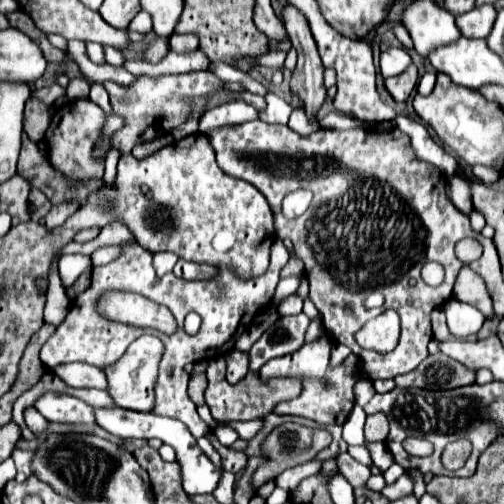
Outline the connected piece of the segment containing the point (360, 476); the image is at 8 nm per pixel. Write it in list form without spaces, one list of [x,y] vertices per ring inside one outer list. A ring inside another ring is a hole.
[[[340,453],[338,455],[338,467],[344,473],[344,477],[350,481],[352,487],[364,487],[366,479],[370,477],[370,469],[362,463],[358,463],[356,459],[350,457],[350,453]]]

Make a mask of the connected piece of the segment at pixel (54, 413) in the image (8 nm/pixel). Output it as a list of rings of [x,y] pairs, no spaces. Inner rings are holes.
[[[44,393],[34,407],[48,419],[58,423],[94,423],[94,411],[84,401],[64,393]]]

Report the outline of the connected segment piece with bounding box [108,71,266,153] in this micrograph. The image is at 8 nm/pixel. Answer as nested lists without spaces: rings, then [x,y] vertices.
[[[194,71],[194,73],[184,73],[184,75],[160,75],[160,77],[148,77],[140,75],[134,85],[122,87],[116,83],[108,83],[108,95],[114,105],[114,111],[126,119],[126,127],[120,129],[114,135],[114,147],[118,147],[122,153],[130,153],[134,145],[152,141],[158,135],[170,133],[174,127],[184,123],[188,119],[188,109],[182,103],[182,97],[190,95],[212,95],[212,101],[208,107],[216,107],[228,99],[244,99],[256,109],[264,109],[264,97],[254,95],[254,93],[242,93],[242,95],[230,95],[222,91],[222,81],[212,73],[212,71]]]

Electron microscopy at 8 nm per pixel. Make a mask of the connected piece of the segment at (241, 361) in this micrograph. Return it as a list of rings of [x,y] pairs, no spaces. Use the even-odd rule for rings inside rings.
[[[230,351],[226,355],[226,363],[228,363],[228,373],[226,379],[230,383],[236,383],[244,377],[244,373],[248,373],[248,353],[240,353],[240,351]]]

